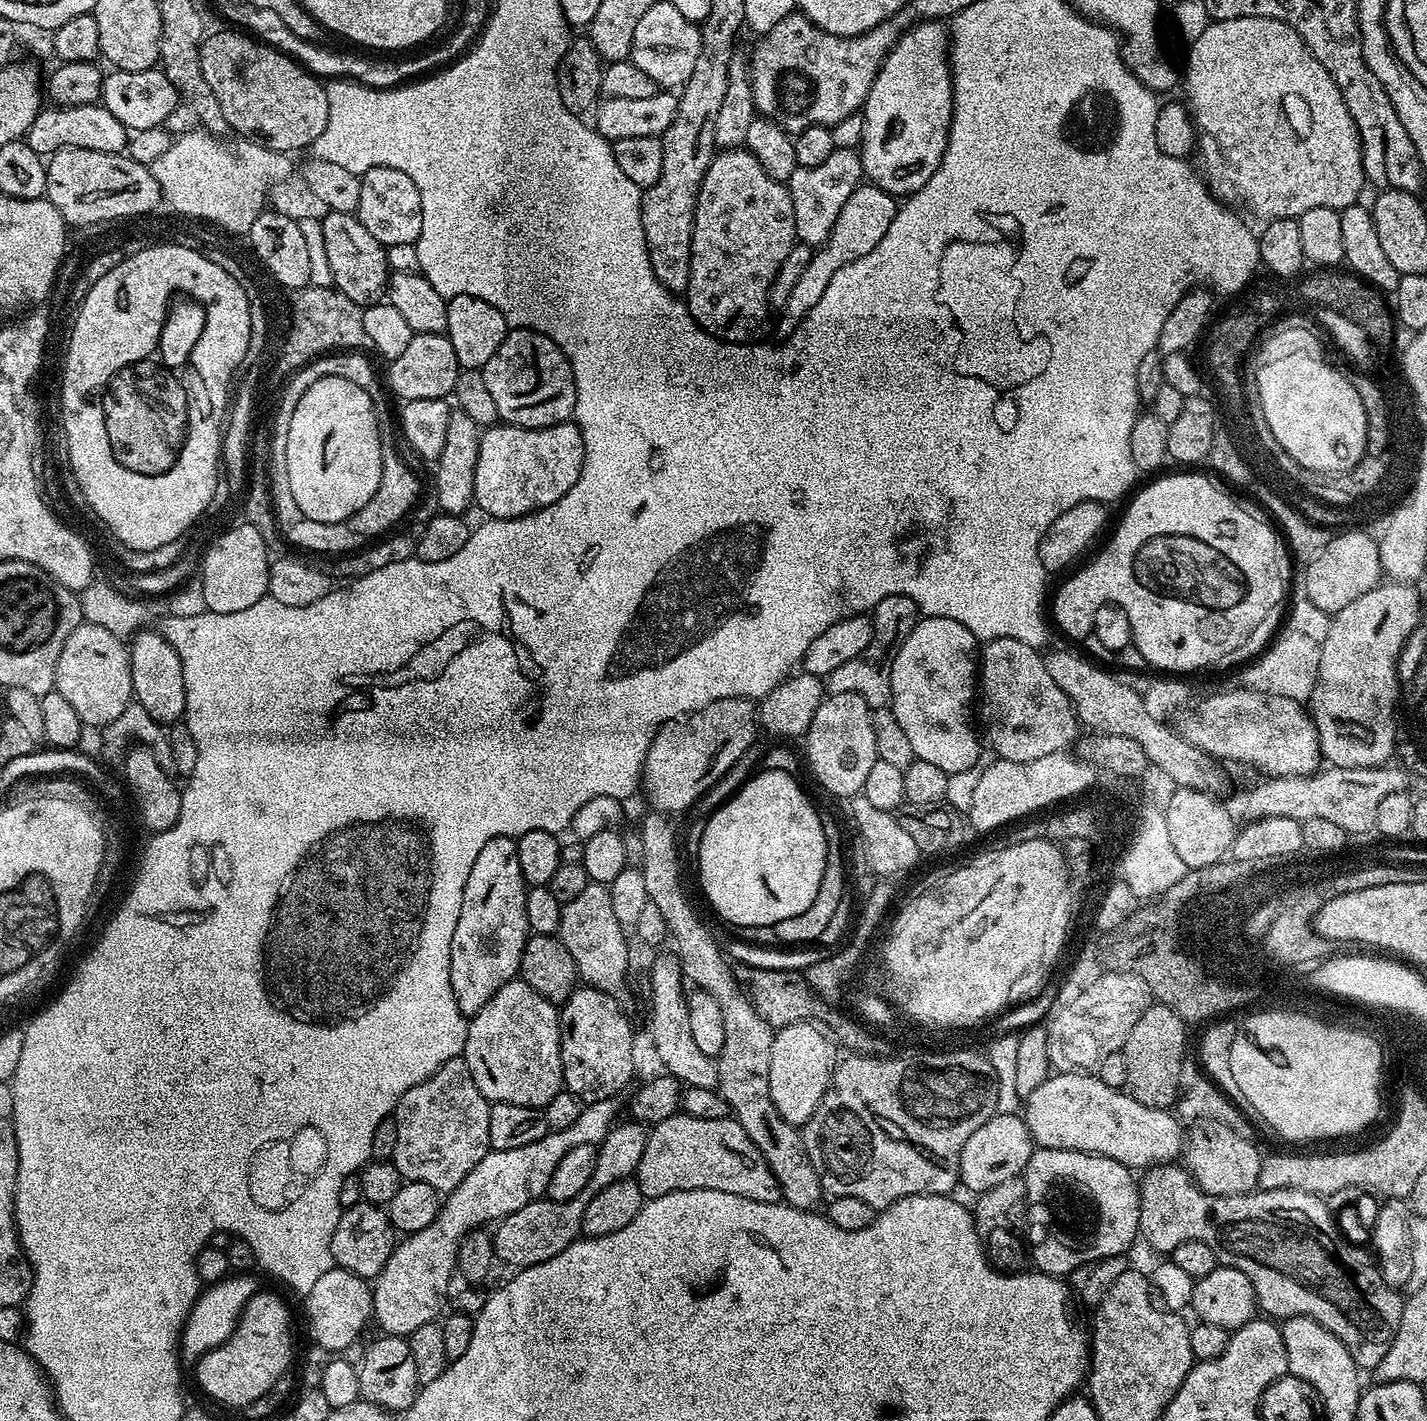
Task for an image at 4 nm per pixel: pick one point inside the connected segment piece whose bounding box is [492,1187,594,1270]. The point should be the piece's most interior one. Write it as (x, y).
(541, 1229)

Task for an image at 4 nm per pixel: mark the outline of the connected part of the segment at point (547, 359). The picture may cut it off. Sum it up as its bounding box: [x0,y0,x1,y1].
[482,328,576,428]

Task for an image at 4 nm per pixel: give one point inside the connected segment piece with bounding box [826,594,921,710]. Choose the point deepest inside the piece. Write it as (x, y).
(870, 675)

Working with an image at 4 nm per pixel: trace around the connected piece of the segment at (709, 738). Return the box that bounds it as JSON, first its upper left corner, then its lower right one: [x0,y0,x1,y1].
[642,698,758,813]

